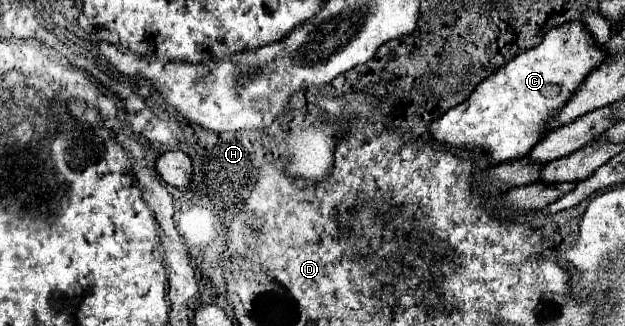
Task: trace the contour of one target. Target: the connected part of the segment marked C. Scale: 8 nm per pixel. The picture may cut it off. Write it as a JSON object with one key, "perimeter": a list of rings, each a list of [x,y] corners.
{"perimeter":[[[572,20],[562,26],[556,26],[544,34],[544,38],[538,46],[518,54],[516,58],[506,62],[502,68],[498,68],[494,74],[484,78],[476,86],[476,90],[468,96],[466,102],[448,110],[442,118],[432,122],[430,132],[436,140],[442,140],[452,146],[484,148],[492,156],[492,164],[528,156],[530,148],[536,146],[544,138],[552,116],[556,116],[556,112],[560,112],[560,108],[566,104],[566,100],[570,100],[572,94],[576,92],[576,88],[584,82],[588,72],[592,72],[596,66],[600,66],[604,62],[604,58],[606,58],[606,54],[600,48],[596,48],[592,34],[586,30],[586,26],[582,22]]]}

